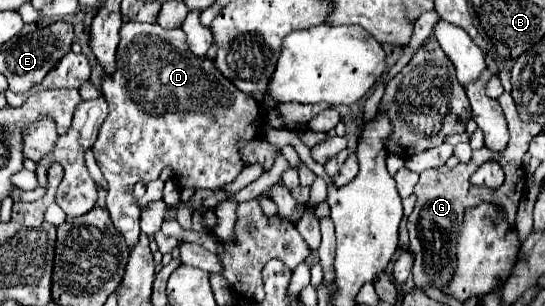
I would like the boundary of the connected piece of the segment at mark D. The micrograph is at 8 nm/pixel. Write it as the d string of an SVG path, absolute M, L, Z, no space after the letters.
M127 21L121 25L121 41L119 41L119 47L117 47L117 67L111 75L103 75L103 81L101 81L101 91L103 91L103 97L109 105L109 115L105 119L105 123L101 125L101 131L99 131L99 137L93 145L93 153L95 153L95 159L97 159L97 165L103 173L103 177L107 179L107 209L111 213L111 219L115 223L115 227L123 233L125 241L129 247L133 247L133 243L137 241L141 229L139 229L139 215L141 215L141 209L139 205L133 203L133 185L141 179L141 181L151 181L151 179L157 179L159 173L165 169L165 167L171 167L173 169L173 175L175 175L175 183L181 187L181 189L223 189L225 185L233 183L235 177L241 173L245 161L241 159L241 149L239 145L241 143L249 143L253 141L255 137L261 135L263 131L263 111L259 107L259 103L253 99L253 95L247 95L247 93L241 93L237 91L237 87L225 79L225 75L221 75L221 71L213 65L213 59L207 59L207 57L197 57L193 53L189 53L189 47L187 47L187 41L185 41L185 33L181 29L163 29L159 27L157 23L139 23L139 21Z

